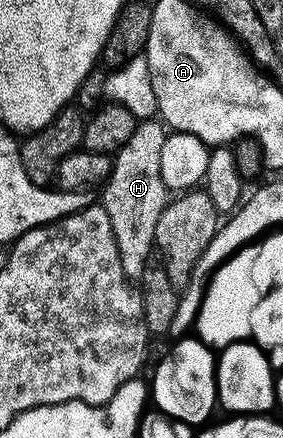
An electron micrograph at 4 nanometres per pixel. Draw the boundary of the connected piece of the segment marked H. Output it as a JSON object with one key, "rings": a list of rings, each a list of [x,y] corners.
{"rings":[[[144,118],[137,123],[134,134],[126,146],[114,153],[112,172],[102,185],[102,206],[110,214],[110,226],[114,226],[114,238],[118,242],[118,258],[122,258],[122,270],[126,278],[138,282],[154,256],[158,218],[168,205],[170,191],[163,184],[161,153],[166,128],[159,119]]]}

